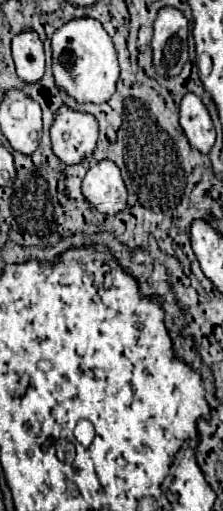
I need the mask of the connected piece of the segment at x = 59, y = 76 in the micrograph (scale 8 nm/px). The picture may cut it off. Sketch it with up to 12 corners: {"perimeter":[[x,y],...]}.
{"perimeter":[[96,19],[52,37],[56,87],[76,103],[116,93],[118,61]]}

